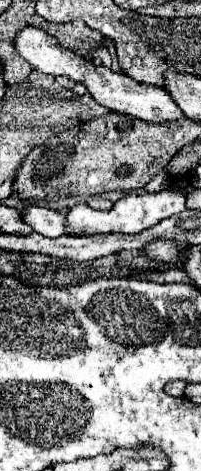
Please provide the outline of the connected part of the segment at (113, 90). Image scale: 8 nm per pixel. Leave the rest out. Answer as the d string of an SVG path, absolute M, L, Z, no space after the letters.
M26 26L22 32L18 32L16 38L16 50L18 54L38 72L42 74L50 74L50 76L66 76L74 82L80 82L86 86L88 94L102 106L120 112L120 114L128 114L134 116L138 120L144 122L164 122L164 120L180 120L184 118L184 114L180 112L180 108L174 104L172 96L158 86L146 86L140 84L136 80L132 80L130 76L124 76L120 72L114 72L106 66L94 66L92 62L76 56L72 50L66 50L58 44L58 40L50 34L46 34L40 28L34 26Z

